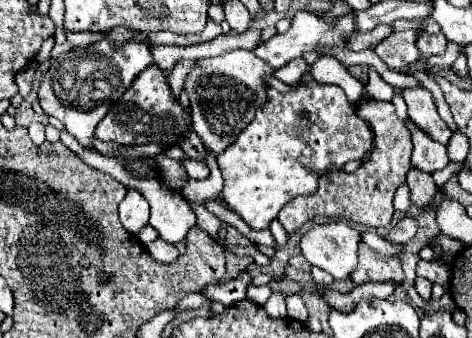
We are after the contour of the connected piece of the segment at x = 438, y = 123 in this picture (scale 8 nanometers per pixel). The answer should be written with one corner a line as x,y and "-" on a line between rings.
417,85
411,89
403,89
401,95
409,107
409,117
415,121
415,125
421,127
431,139
447,145
447,141
451,137
451,129
439,117
431,91
425,89
423,85

